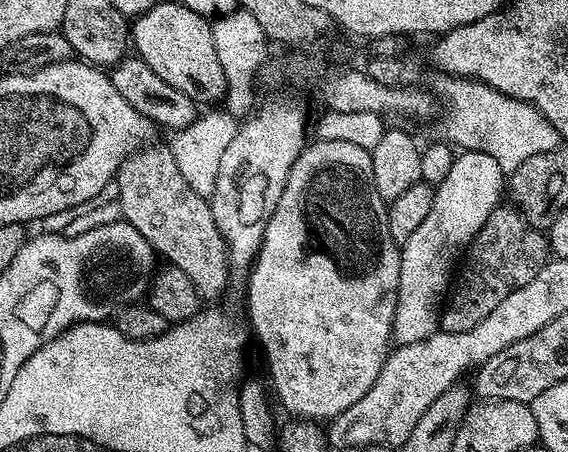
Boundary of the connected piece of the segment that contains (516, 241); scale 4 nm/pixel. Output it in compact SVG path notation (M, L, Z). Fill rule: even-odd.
M498 206L492 211L482 230L478 230L466 249L468 265L459 269L454 287L440 314L440 328L445 332L474 330L474 326L478 326L478 322L482 322L486 314L498 307L502 298L526 286L526 282L530 282L530 278L534 278L534 274L538 274L538 270L542 270L542 266L550 259L547 235L532 225L520 213L519 208L504 207Z

